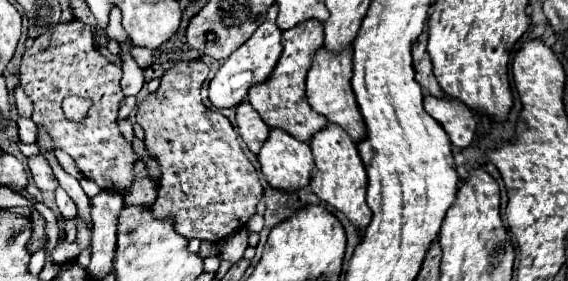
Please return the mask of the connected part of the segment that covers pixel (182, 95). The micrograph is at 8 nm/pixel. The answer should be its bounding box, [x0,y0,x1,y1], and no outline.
[136,60,264,242]

